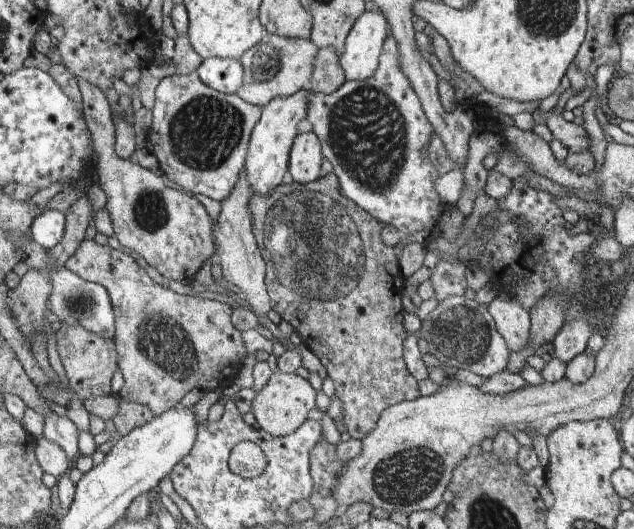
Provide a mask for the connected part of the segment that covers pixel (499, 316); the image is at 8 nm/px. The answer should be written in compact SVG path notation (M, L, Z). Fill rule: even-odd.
M497 297L487 305L488 313L495 323L496 331L505 341L510 352L517 352L529 341L529 313L512 298L502 301Z

